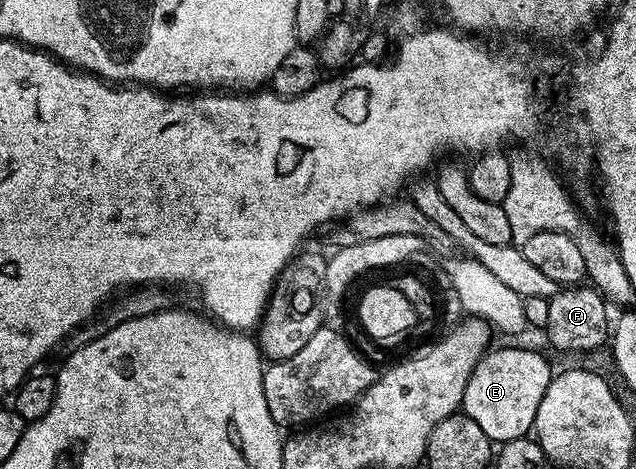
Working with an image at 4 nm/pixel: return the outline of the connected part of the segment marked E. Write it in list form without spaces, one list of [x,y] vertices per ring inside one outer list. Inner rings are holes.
[[[498,348],[487,351],[466,383],[461,411],[492,442],[521,440],[533,429],[536,410],[552,379],[550,364],[530,348]],[[495,351],[495,352],[494,352]]]

